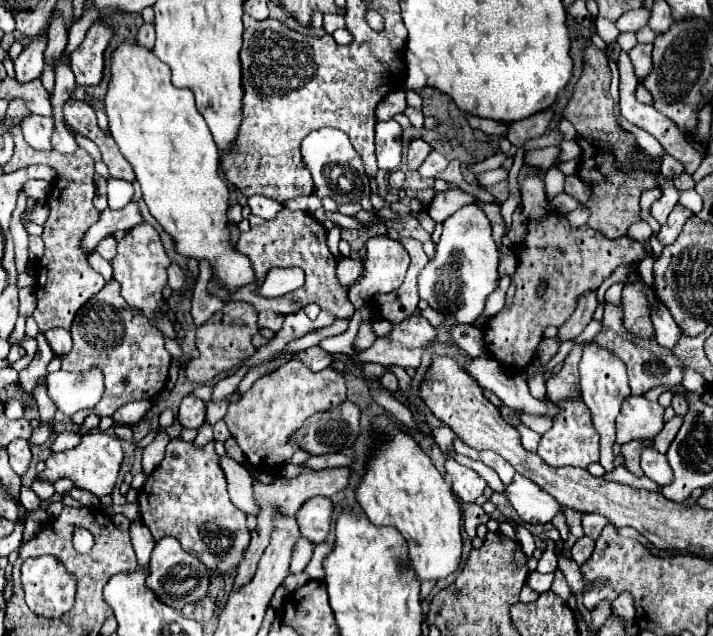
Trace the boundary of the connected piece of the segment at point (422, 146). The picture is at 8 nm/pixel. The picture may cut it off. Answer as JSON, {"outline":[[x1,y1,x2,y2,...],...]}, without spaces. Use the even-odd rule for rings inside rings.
{"outline":[[422,137,412,139,408,145,408,167,416,171,422,165,422,161,428,157,428,153,430,153,430,145]]}

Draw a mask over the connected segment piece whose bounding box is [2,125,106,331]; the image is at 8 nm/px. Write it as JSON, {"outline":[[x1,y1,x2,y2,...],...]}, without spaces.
{"outline":[[14,125,10,129,12,139,16,143,12,159,2,167,4,173,12,173,16,169,28,167,32,163,44,163,56,171,56,181,52,185,52,191,48,195,48,219,44,223,44,257,38,267,38,285,36,285,36,297,38,297,38,307,34,311,34,319,40,327,40,331,48,331,52,327,62,327,70,329,72,319,76,311,104,287,104,277,94,271,88,265,88,253,82,249,82,237,86,229,90,229,92,223,98,221,100,213,94,209,92,199,96,195,94,187,94,159,84,151,78,149,74,155,64,155,64,153,42,153,34,151,30,145,26,145,22,137,20,125]]}

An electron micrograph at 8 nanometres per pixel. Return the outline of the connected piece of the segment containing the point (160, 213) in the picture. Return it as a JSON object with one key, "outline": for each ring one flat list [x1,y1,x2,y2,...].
{"outline":[[126,41,112,55,106,115,120,153,134,169,150,215,172,237,174,249,196,261,206,259,214,277,228,293,254,283,256,275,250,259,240,255,230,243,226,217,230,193,218,175,218,147,194,105,194,93,174,87,170,69,152,51,138,47,136,41]]}

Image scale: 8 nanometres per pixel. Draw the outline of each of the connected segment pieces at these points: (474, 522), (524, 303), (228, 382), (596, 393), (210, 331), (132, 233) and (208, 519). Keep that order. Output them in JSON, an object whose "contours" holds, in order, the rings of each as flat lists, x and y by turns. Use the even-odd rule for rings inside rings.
{"contours":[[[466,503,464,509,462,509,462,515,464,515,464,529,470,537,476,537,476,527,480,523,488,523,490,521,490,515,484,513,484,509,476,503]],[[550,213,542,223,530,223,528,235,522,245,516,247,518,269,512,275,516,285,514,305,504,307,494,315,484,331,488,353,500,361,502,367,528,367,534,359,536,345,542,341,542,333,548,325,562,325,576,309,578,297,586,291,596,291,604,277,608,277,618,265,634,265,644,259,644,249,630,237,608,239,588,225,570,229,566,215],[536,281,548,281,544,297,536,295]],[[246,367,242,369,238,369,234,375,230,375,230,377,224,377,224,379,220,379,216,385,214,385,214,389,212,389,212,401,214,403,218,403,218,401,222,401,226,395,230,395,236,387,238,387,238,383,242,381,242,377,246,375]],[[588,341,582,349,582,359,580,359,580,389,582,389,582,399,592,411,592,421,596,431,600,433,600,465,606,471,612,471,612,445,614,445,614,433,616,433,616,415,620,413,622,401,630,395,630,385,628,385,628,375,626,375,626,365,620,361,614,353,608,349,598,347,596,343]],[[244,301,226,303,202,327,198,327,196,343,200,357,188,363,186,379,192,383,208,383,220,373,236,369,246,357,252,357,256,353,256,347,252,345,252,335,258,333,258,329,258,311,252,305,246,305]],[[140,223,140,225,128,229,124,239,118,243,116,257,112,259,114,279,122,285,122,297,126,297,126,301,132,307,140,309,150,321,152,321,152,313,158,305,168,309,168,305,162,301,162,289,166,285,168,265,170,265,170,259,160,243,156,229,150,223]],[[174,437,166,447,164,461,148,475,144,487,138,491,138,505,140,505,140,517,154,535,154,539,162,539,166,535,176,537,182,543,184,551,198,557,212,573,226,575,228,571,236,569,250,543,246,515,240,509,236,509,228,497,226,479,222,475,222,469,218,467,218,455,214,451,214,443,196,449,192,443]]]}

